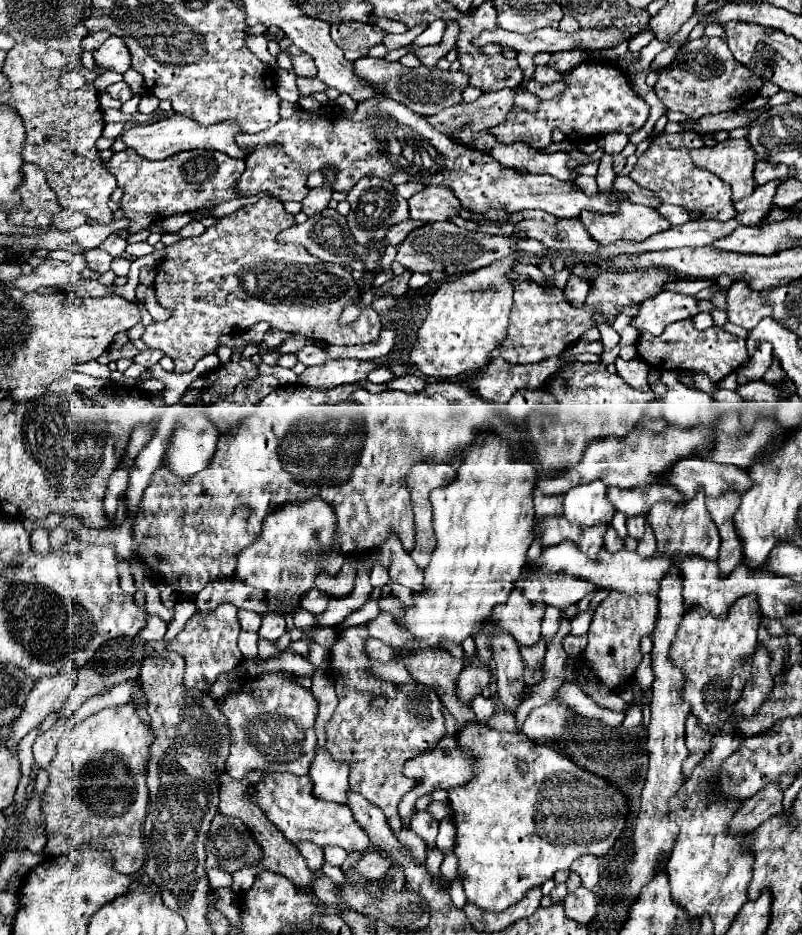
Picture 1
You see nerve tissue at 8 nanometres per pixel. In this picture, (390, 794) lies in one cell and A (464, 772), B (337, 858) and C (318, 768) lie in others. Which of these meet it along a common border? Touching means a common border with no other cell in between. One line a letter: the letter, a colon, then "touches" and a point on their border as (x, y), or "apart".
A: touches (411, 778)
B: apart
C: touches (340, 762)

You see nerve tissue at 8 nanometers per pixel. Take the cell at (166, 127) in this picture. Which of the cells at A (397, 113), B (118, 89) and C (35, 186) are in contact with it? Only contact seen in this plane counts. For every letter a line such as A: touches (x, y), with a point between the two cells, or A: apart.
A: touches (239, 146)
B: apart
C: apart

